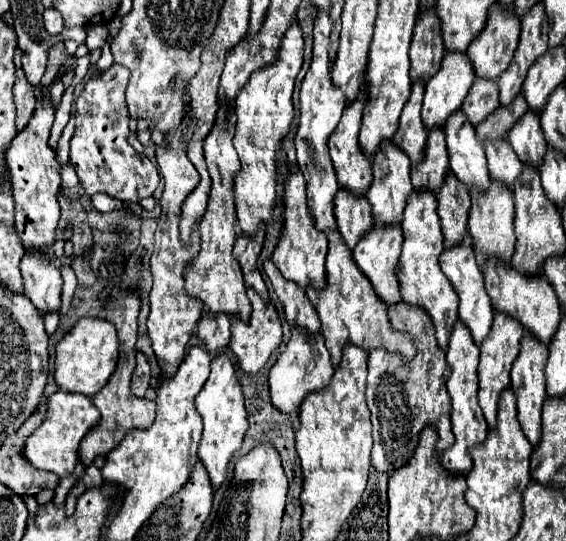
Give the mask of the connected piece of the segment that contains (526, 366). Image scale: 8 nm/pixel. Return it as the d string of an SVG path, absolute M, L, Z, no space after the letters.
M523 336L521 340L521 354L517 356L513 368L511 368L511 390L517 398L517 418L521 422L521 428L527 436L527 440L537 448L541 440L541 410L545 402L545 364L547 364L547 348L539 346L539 342L533 336Z

